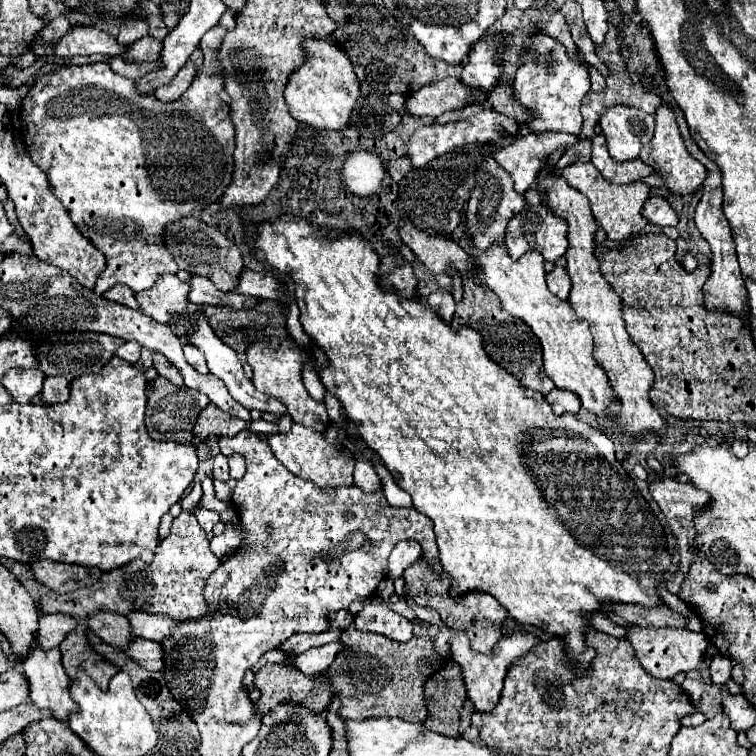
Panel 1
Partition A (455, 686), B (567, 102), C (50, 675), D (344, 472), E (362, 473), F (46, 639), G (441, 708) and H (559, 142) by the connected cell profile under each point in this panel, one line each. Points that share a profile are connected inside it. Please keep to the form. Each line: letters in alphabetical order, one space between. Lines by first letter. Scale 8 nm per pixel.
A G
B
C
D
E
F
H

